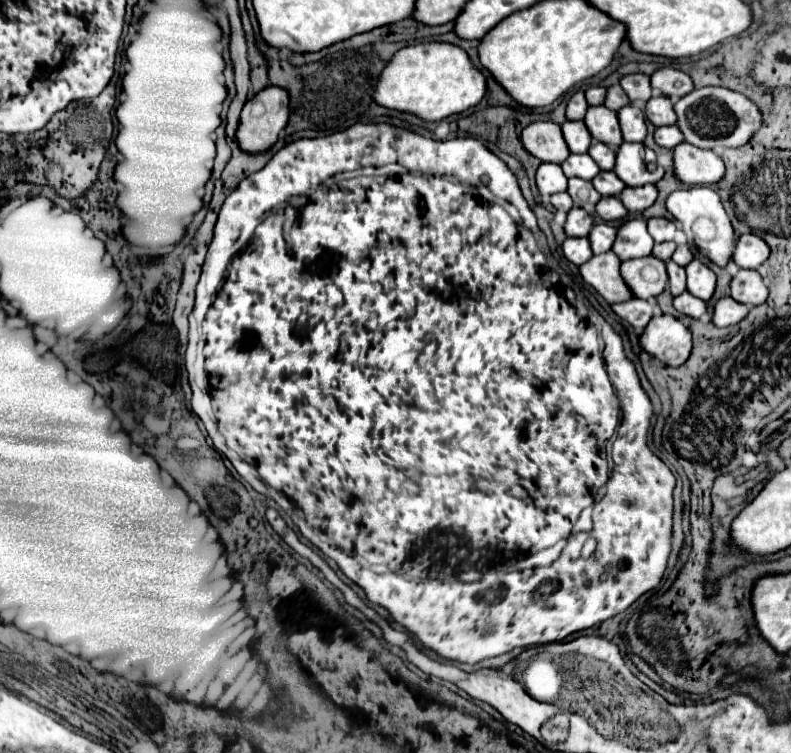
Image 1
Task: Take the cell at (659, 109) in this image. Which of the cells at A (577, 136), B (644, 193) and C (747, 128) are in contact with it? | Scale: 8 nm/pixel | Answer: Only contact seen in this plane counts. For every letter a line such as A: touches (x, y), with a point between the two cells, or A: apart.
A: apart
B: apart
C: touches (674, 113)

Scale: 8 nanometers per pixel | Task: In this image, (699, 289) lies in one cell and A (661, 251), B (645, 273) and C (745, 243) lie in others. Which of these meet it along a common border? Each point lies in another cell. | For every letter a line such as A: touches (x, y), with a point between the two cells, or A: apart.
A: apart
B: apart
C: apart

